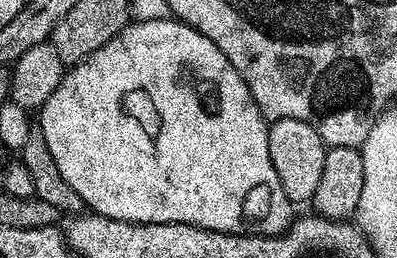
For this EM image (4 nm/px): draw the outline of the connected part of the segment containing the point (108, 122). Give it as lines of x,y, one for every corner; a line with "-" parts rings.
170,16
152,21
132,20
105,47
97,47
93,55
77,65
72,65
64,72
61,83
49,99
45,99
43,108
37,113
37,128
45,135
45,143
49,143
49,151
65,183
81,195
84,206
92,214
118,221
128,221
138,225
149,223
181,223
196,225
218,233
246,233
249,237
277,237
291,228
293,220
293,202
285,195
281,179
277,175
277,167
273,167
273,159
269,159
269,122
261,115
249,87
245,87
245,79
237,75
237,67
221,55
217,43
205,39
201,31
189,27
183,21

